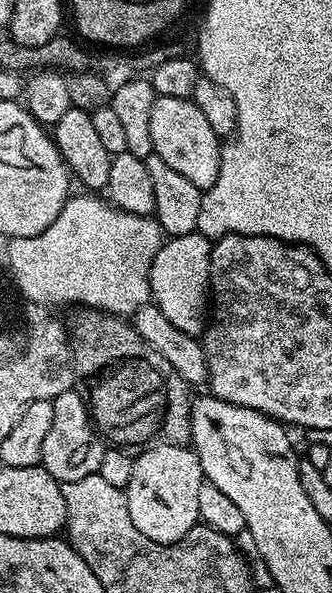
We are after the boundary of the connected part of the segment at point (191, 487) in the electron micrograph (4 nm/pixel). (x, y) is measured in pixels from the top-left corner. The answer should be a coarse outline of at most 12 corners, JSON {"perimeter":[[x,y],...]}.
{"perimeter":[[147,445],[125,488],[148,540],[200,522],[204,475],[189,445]]}

